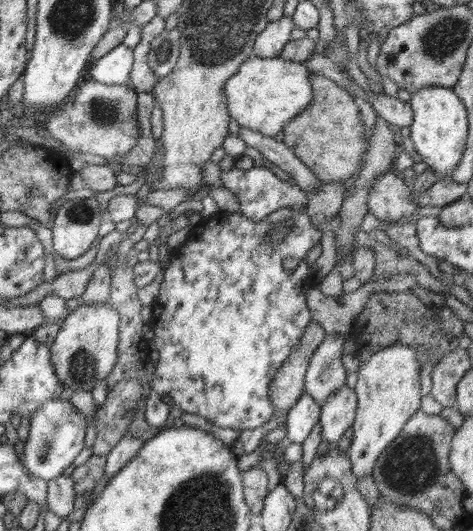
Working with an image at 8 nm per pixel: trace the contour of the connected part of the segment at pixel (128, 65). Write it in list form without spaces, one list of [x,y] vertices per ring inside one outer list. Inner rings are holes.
[[[122,43],[94,63],[88,78],[104,85],[124,85],[128,83],[132,67],[133,48]]]

